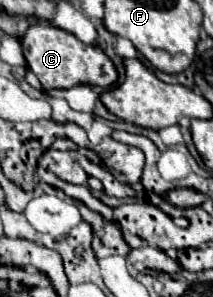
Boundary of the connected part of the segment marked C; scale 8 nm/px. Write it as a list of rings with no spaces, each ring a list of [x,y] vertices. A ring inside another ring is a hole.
[[[34,24],[28,28],[28,32],[20,38],[22,50],[28,62],[28,68],[36,74],[40,80],[42,88],[48,92],[52,88],[72,88],[78,84],[88,84],[88,86],[110,86],[118,80],[118,72],[112,64],[112,60],[98,48],[98,46],[88,46],[80,42],[74,34],[56,28],[52,24]]]

